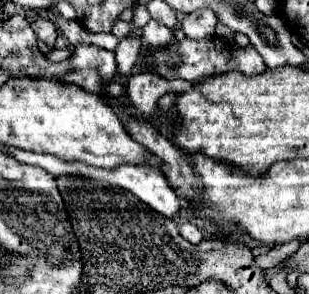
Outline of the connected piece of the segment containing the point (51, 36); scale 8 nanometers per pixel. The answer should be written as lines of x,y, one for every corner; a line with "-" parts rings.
37,17
35,21
33,21
33,31
35,31
35,35
37,35
37,39
41,39
43,43
47,43
51,49
55,47
55,39
57,39
57,27
49,21
49,19
43,19
43,17

